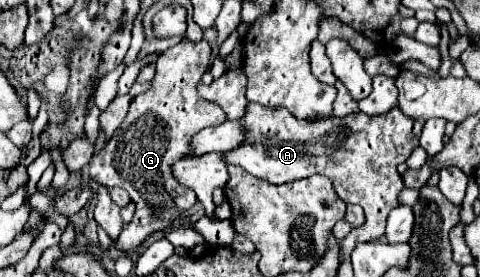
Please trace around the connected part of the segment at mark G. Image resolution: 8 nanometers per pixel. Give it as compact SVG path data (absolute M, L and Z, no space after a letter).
M205 39L199 43L181 41L171 49L163 51L155 65L155 77L151 79L149 91L137 95L129 113L125 115L119 129L113 133L109 143L93 155L89 163L89 179L97 185L121 187L129 191L137 213L129 225L123 227L117 237L117 249L133 253L141 241L155 233L171 227L173 219L189 211L197 203L193 189L183 187L173 177L173 163L185 155L191 155L191 139L205 127L215 127L223 123L225 115L215 105L199 97L197 85L211 63L211 47Z

